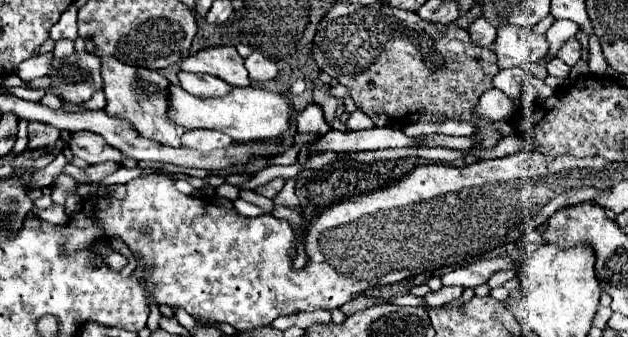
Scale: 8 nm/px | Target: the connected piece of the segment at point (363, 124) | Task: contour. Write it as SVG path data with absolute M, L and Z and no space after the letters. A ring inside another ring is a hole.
M356 110L356 112L348 118L346 126L348 126L350 130L370 130L370 128L374 128L374 122L372 122L368 116L362 116L362 114Z

